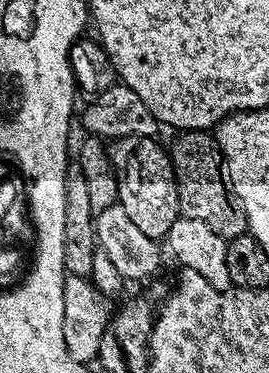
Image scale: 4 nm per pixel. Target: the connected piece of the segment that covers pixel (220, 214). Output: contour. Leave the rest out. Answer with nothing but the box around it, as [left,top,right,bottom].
[170,130,248,240]

